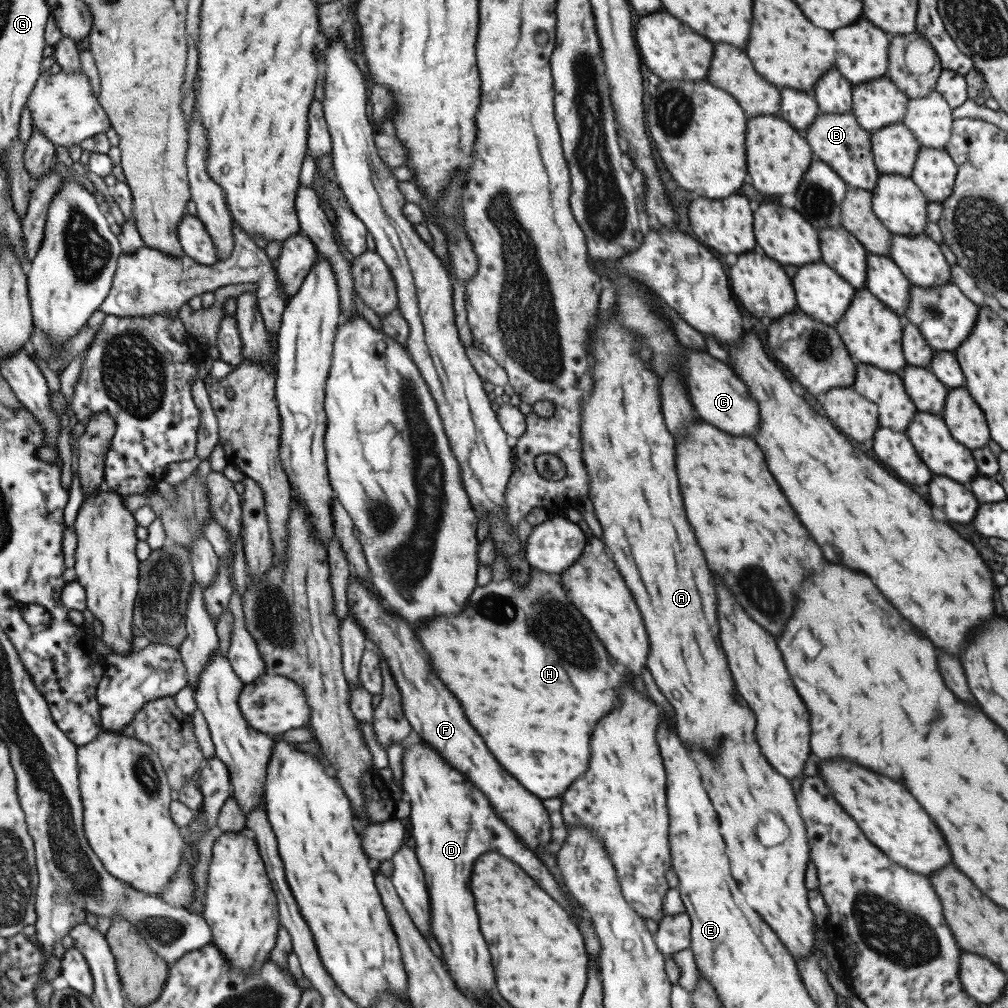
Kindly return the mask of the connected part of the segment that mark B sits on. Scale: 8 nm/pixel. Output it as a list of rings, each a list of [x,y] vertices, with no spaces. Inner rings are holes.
[[[819,113],[807,128],[804,139],[810,146],[813,157],[827,164],[849,188],[870,190],[874,187],[879,173],[872,160],[870,134],[849,113]]]

